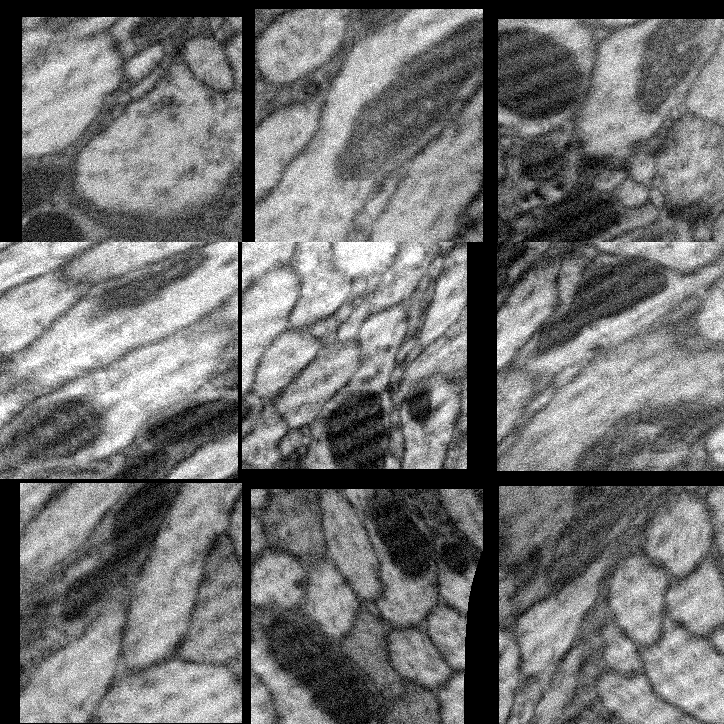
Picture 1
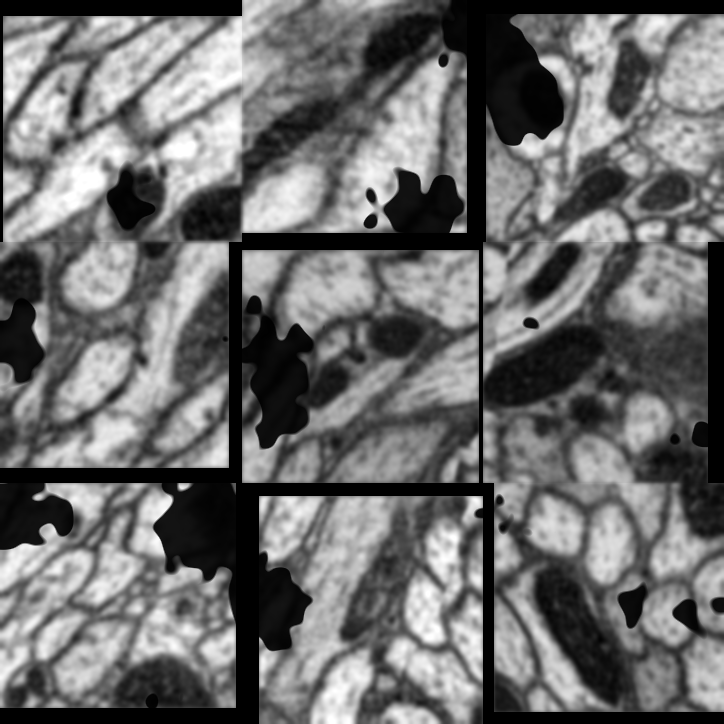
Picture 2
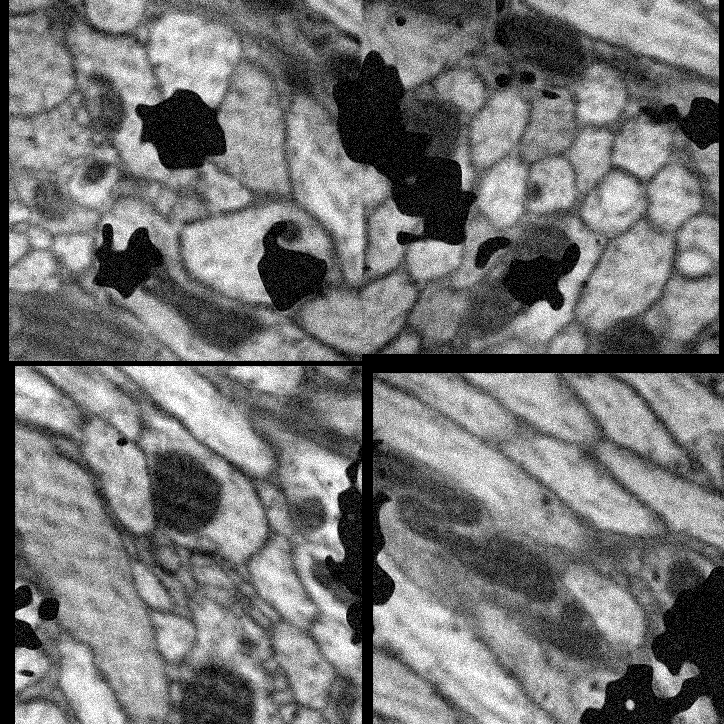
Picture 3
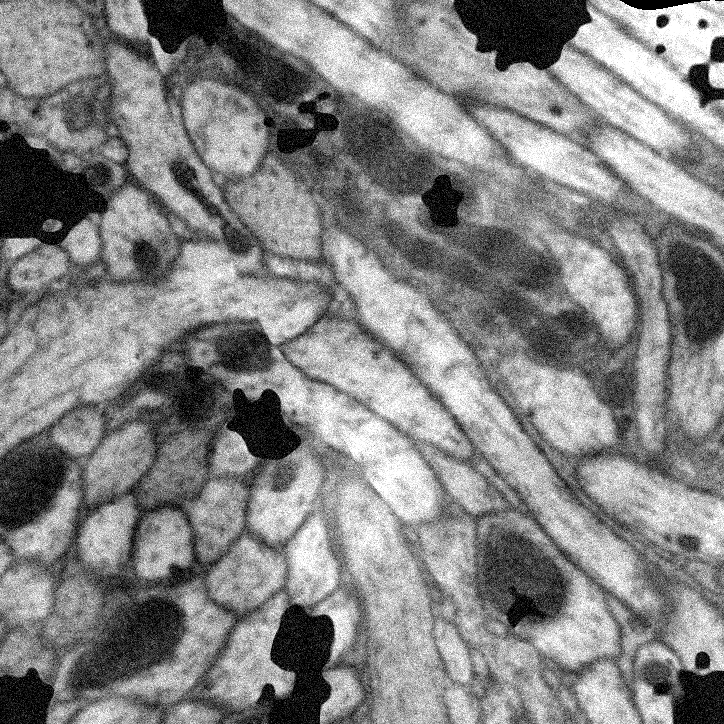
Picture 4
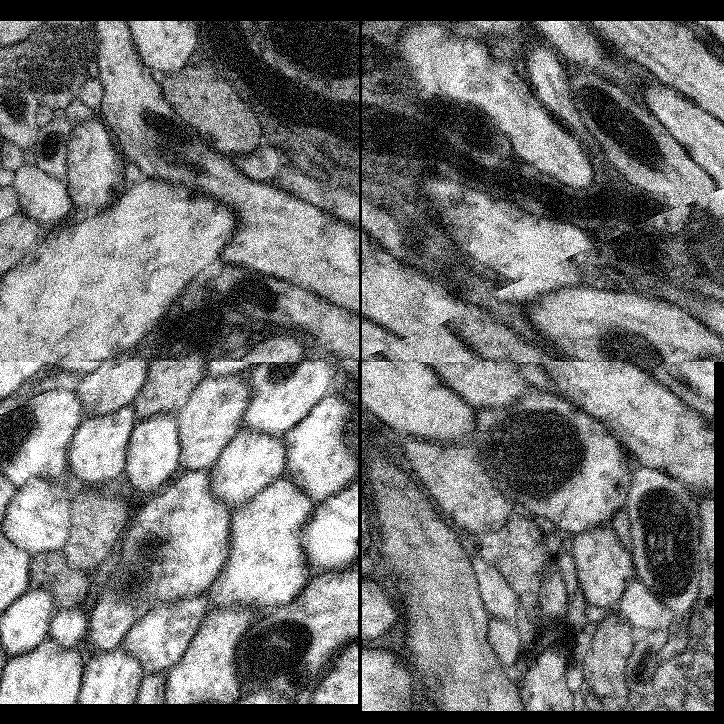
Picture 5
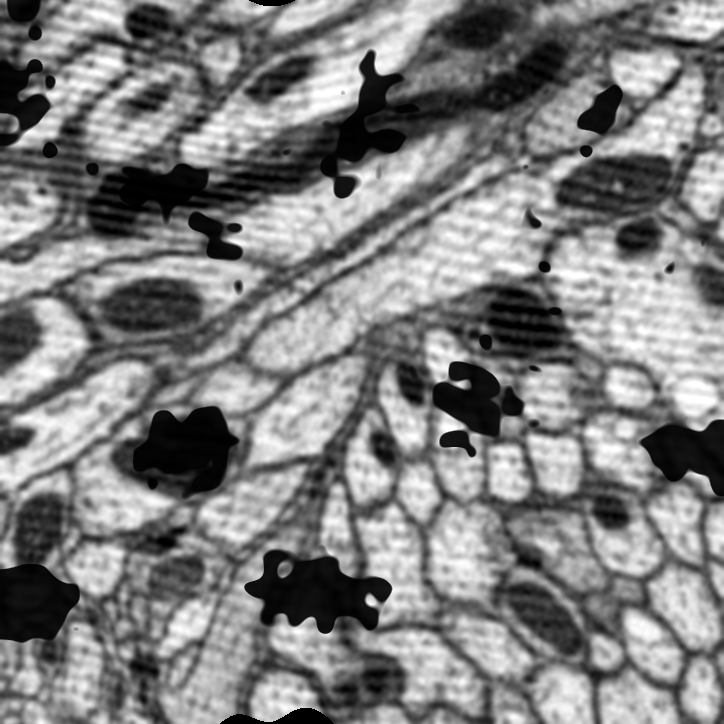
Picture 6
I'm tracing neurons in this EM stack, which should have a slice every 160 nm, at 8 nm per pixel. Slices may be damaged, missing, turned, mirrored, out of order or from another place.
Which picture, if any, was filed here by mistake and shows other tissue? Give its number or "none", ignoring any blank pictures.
none

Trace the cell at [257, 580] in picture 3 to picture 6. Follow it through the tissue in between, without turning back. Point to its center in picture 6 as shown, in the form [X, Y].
[95, 572]

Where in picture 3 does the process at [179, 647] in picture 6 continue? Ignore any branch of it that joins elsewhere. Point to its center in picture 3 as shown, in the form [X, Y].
[147, 588]

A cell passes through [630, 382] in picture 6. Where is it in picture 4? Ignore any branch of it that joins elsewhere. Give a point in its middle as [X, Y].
[79, 433]

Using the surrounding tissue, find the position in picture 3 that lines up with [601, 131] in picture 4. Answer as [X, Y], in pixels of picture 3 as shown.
[559, 411]

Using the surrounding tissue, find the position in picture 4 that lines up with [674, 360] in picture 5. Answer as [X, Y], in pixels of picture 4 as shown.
[665, 525]

